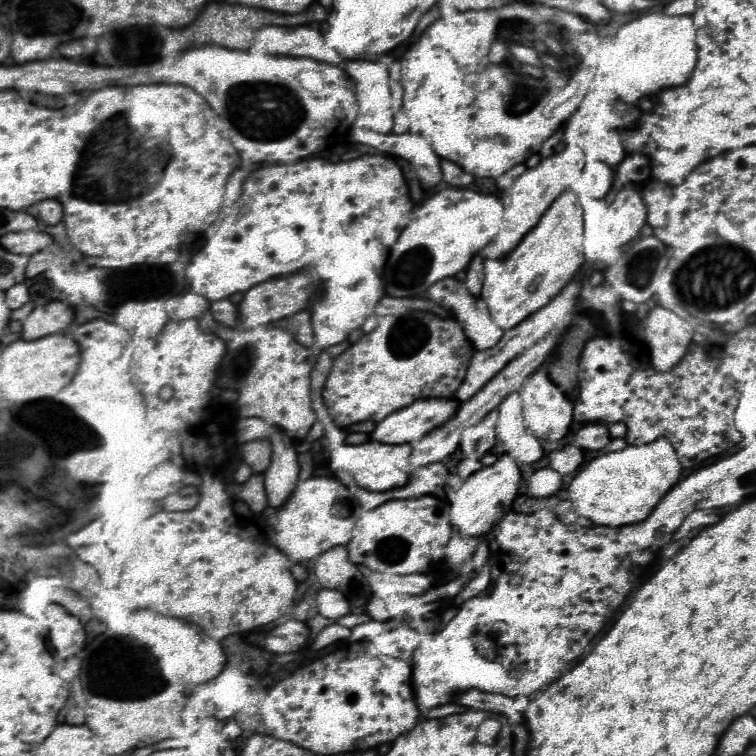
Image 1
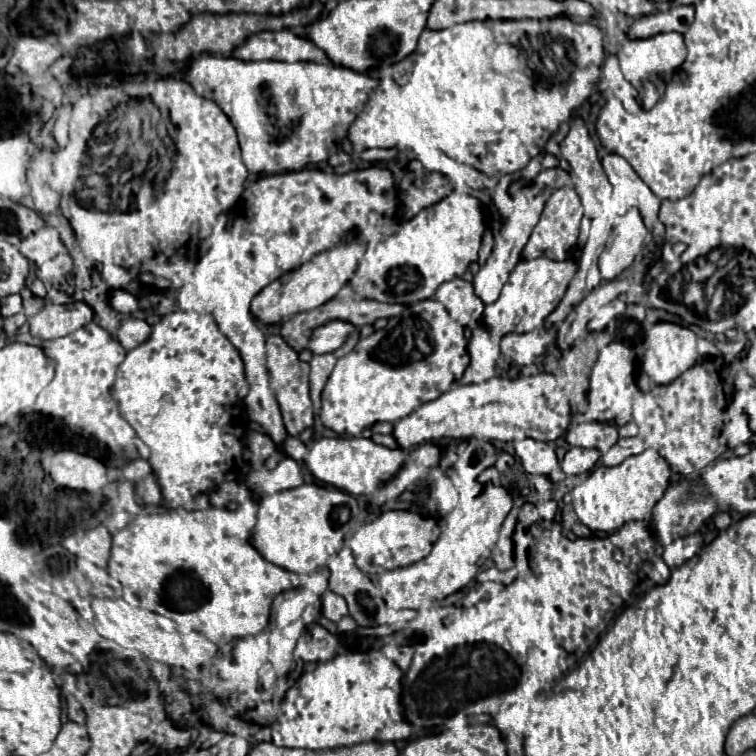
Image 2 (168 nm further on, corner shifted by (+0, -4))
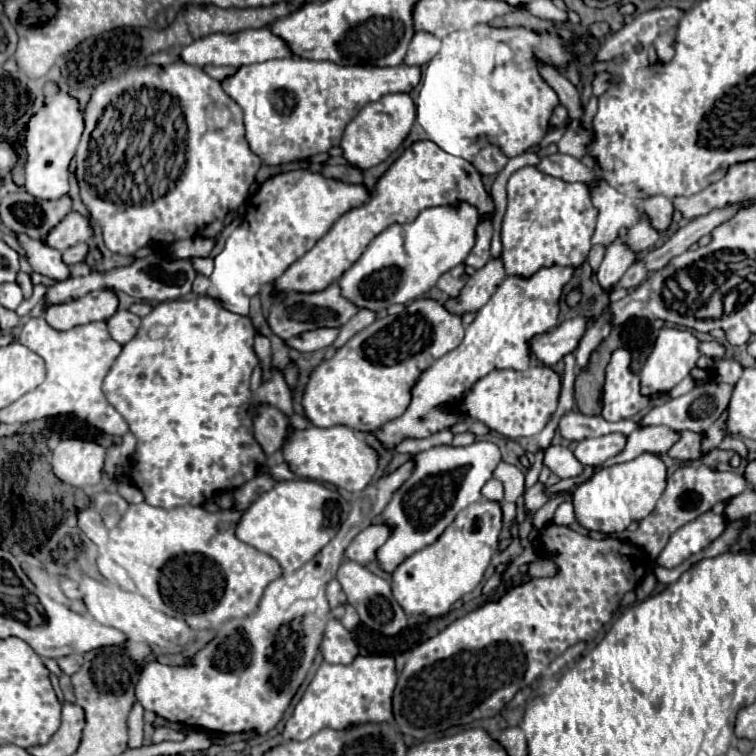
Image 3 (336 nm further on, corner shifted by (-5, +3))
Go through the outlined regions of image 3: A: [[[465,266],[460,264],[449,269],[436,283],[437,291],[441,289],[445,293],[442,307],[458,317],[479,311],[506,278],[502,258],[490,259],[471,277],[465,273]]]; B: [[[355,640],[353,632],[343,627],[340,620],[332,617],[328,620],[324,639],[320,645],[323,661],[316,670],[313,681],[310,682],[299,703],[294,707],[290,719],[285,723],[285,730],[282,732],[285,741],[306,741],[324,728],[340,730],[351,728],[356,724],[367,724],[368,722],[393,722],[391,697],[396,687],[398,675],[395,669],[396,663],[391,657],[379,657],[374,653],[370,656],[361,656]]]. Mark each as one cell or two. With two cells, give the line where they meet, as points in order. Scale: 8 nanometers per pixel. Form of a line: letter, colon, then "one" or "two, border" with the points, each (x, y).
A: two, border (468, 277), (466, 283), (456, 296), (443, 297)
B: two, border (359, 655), (348, 664), (323, 661)

